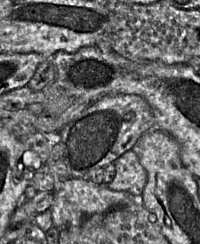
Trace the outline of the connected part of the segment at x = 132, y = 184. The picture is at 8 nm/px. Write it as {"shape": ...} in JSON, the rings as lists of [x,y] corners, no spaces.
{"shape":[[[133,150],[121,155],[115,162],[116,174],[106,186],[116,192],[127,192],[132,198],[140,198],[147,183],[147,173]]]}

